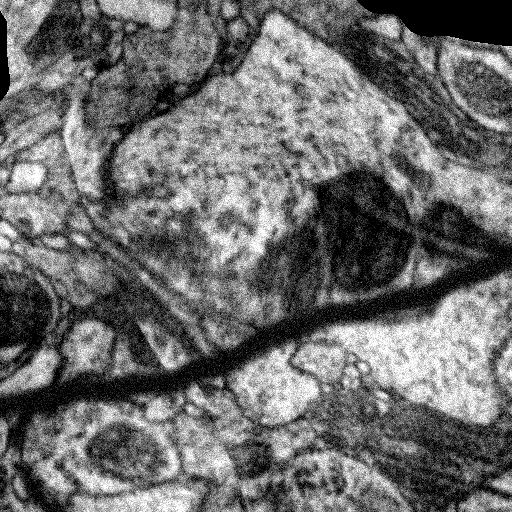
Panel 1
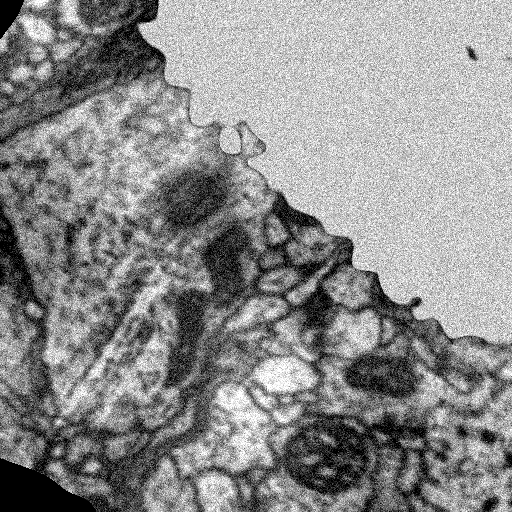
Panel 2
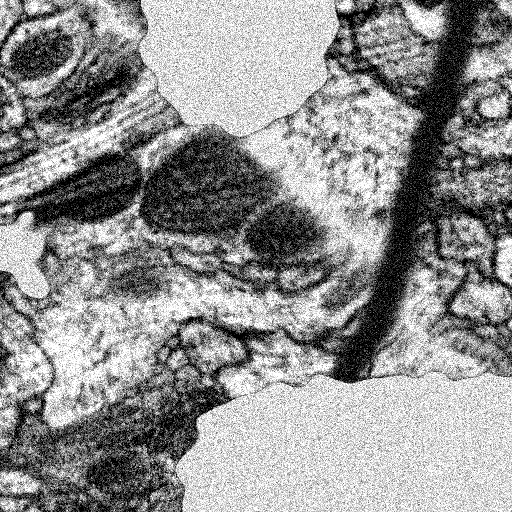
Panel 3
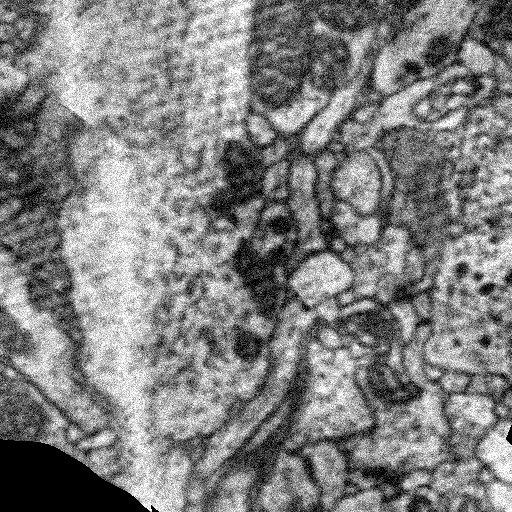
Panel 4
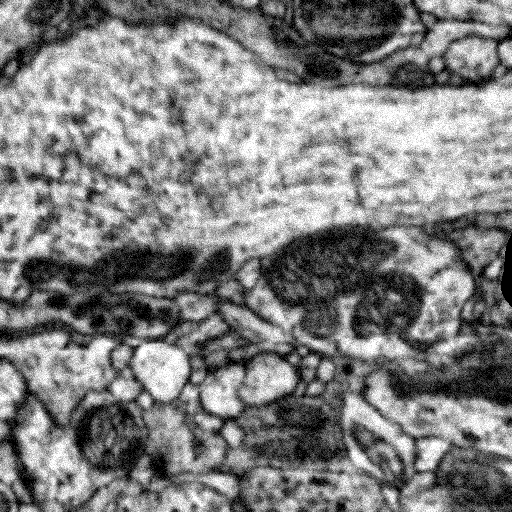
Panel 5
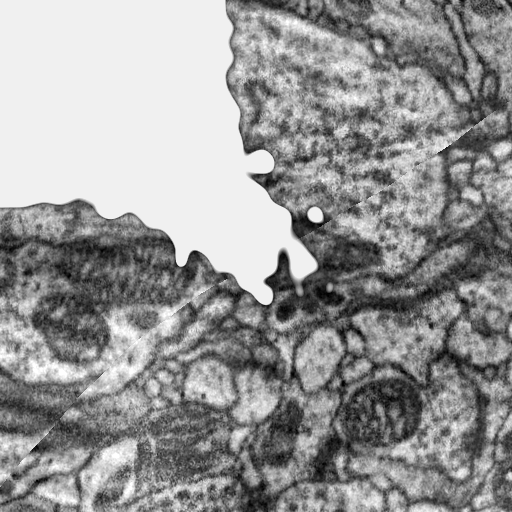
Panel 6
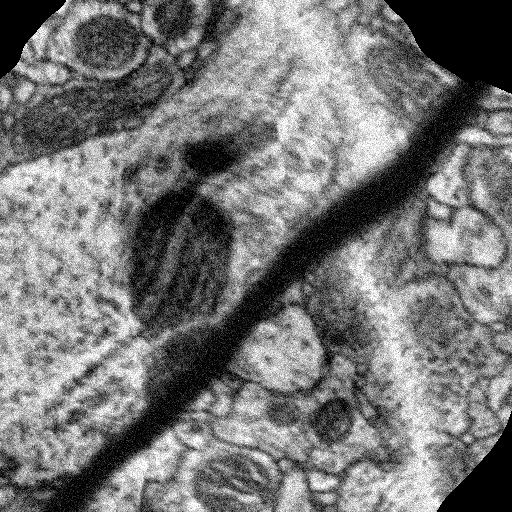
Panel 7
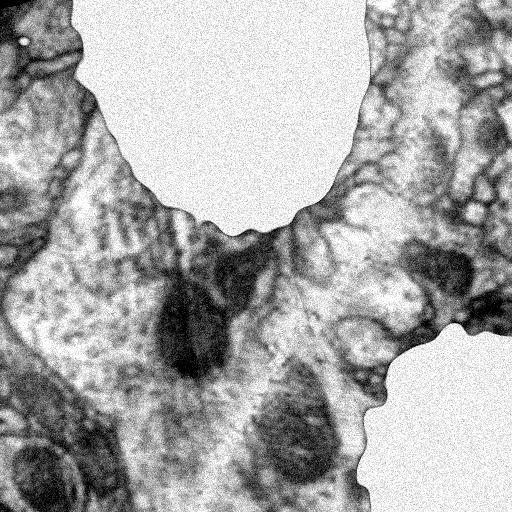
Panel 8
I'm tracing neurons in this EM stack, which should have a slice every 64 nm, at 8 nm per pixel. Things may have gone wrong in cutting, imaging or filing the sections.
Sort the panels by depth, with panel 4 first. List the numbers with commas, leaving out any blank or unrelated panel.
4, 5, 6, 2, 8, 7, 1, 3

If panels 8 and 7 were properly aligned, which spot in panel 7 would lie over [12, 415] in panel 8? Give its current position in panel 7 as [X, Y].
[48, 83]

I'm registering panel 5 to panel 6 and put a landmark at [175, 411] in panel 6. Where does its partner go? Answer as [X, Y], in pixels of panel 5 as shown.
[309, 397]

